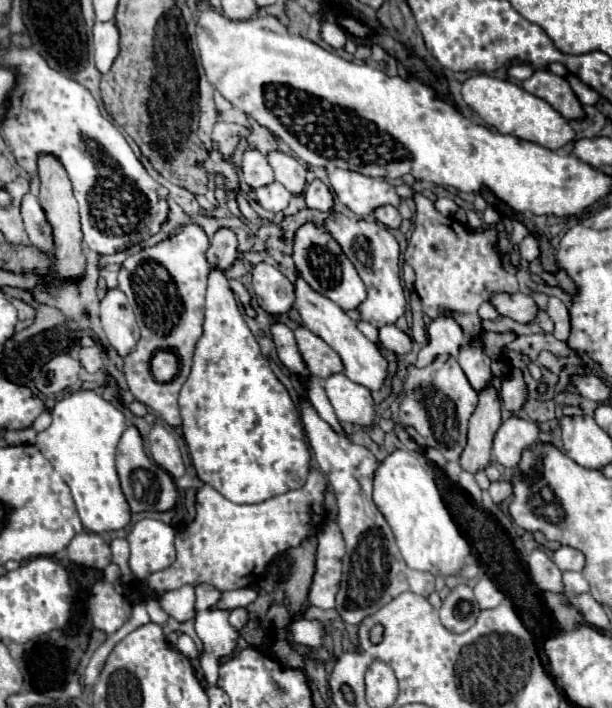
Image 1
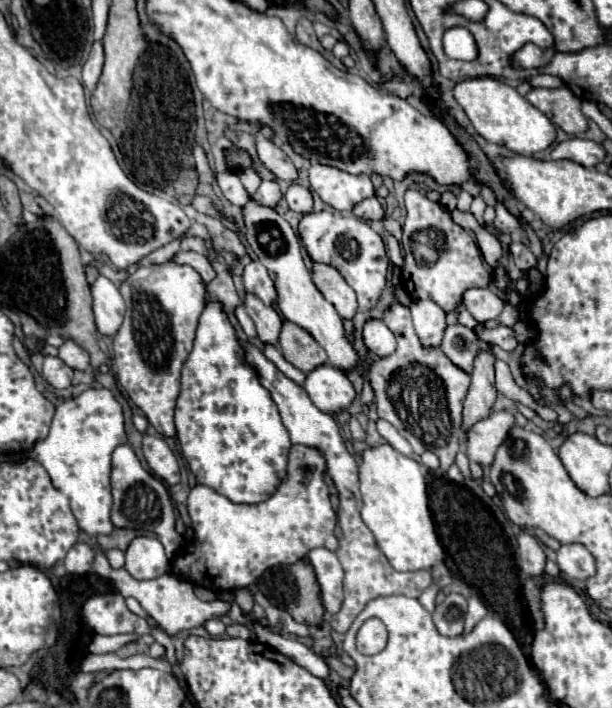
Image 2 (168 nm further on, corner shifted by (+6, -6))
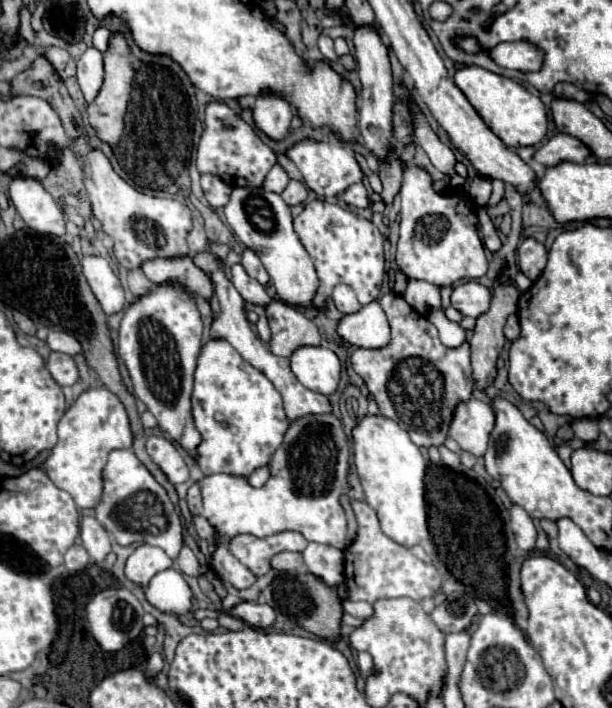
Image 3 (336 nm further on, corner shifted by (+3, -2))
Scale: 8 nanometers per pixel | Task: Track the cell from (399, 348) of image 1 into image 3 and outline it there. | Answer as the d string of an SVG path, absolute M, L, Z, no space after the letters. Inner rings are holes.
M371 302L367 306L363 306L359 312L355 314L347 314L339 320L339 328L337 328L339 336L345 338L349 344L359 346L359 348L383 348L391 342L391 328L389 322L385 318L385 312L381 310L379 302Z

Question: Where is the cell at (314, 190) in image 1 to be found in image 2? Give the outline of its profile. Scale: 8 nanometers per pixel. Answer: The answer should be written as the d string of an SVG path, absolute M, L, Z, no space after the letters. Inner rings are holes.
M290 184L288 192L284 194L290 210L300 212L300 214L308 214L312 212L312 194L308 188L300 186L300 184Z

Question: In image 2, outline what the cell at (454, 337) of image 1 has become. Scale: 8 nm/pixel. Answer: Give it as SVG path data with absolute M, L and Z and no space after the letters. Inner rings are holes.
M416 300L410 304L416 334L424 346L440 346L442 330L446 328L446 314L434 300Z

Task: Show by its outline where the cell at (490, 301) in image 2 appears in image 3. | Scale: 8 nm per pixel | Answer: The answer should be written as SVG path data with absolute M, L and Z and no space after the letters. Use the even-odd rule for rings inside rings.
M471 280L465 284L459 284L453 294L451 294L451 304L463 314L463 316L481 316L485 314L485 310L489 310L493 300L493 292L491 288Z

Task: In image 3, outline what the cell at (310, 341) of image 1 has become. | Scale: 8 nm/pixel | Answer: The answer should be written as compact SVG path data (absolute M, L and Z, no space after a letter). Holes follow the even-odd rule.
M273 300L267 306L267 320L271 326L269 350L277 356L289 358L297 346L319 346L321 334L313 320L289 304Z

